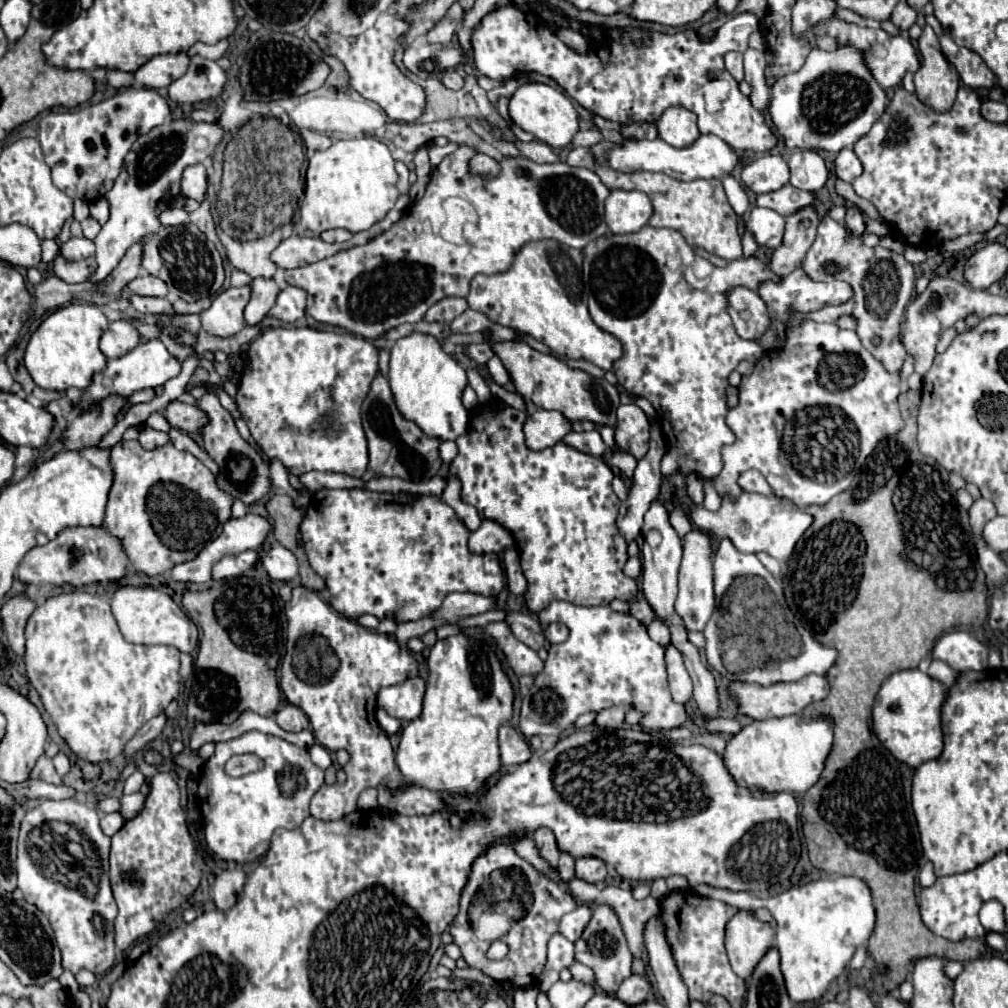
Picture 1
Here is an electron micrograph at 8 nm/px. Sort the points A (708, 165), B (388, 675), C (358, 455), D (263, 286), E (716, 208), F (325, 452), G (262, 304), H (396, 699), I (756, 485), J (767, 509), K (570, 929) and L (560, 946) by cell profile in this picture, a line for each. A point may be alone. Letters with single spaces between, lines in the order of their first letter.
A
B
C F
D G
E
H
I
J
K
L

